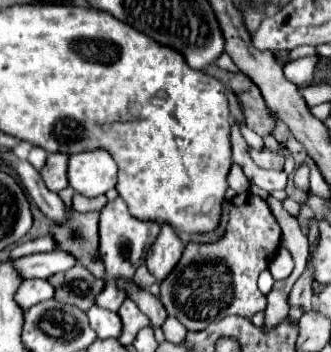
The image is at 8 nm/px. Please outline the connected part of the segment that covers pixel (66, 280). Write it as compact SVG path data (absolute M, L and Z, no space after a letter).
M73 266L67 272L49 276L47 280L55 288L55 298L59 302L77 306L81 310L93 306L95 296L103 290L103 280L93 278L89 270L83 270L83 266Z

